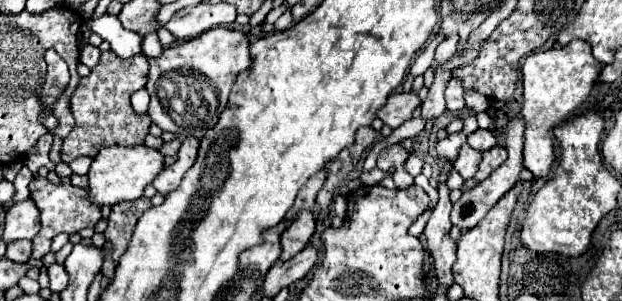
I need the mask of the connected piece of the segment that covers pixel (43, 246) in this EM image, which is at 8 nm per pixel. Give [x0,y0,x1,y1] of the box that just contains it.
[30,178,102,258]

